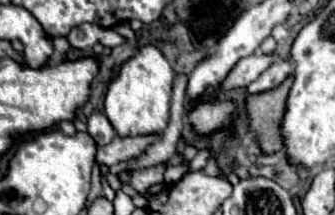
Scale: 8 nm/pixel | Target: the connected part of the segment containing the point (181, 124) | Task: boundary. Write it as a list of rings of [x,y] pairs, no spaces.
[[[180,74],[174,83],[170,101],[170,121],[160,138],[141,155],[131,160],[121,162],[109,168],[110,172],[118,175],[123,170],[140,170],[159,163],[168,162],[176,153],[176,144],[186,125],[184,106],[186,102],[186,87],[188,75]]]

